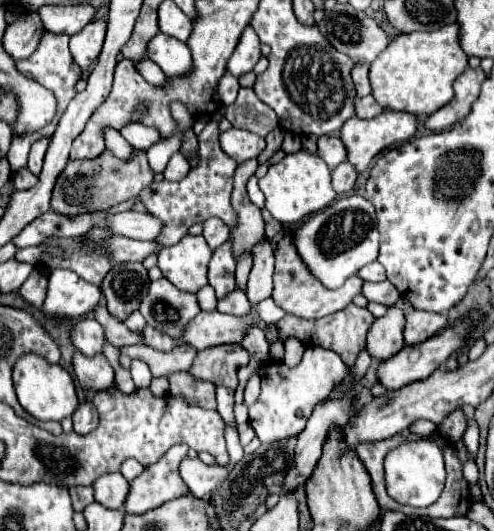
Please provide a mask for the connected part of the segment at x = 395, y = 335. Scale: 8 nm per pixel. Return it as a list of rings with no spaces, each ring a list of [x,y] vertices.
[[[391,305],[387,313],[373,321],[367,333],[367,351],[373,359],[383,361],[395,355],[403,345],[403,327],[405,327],[405,313]]]

